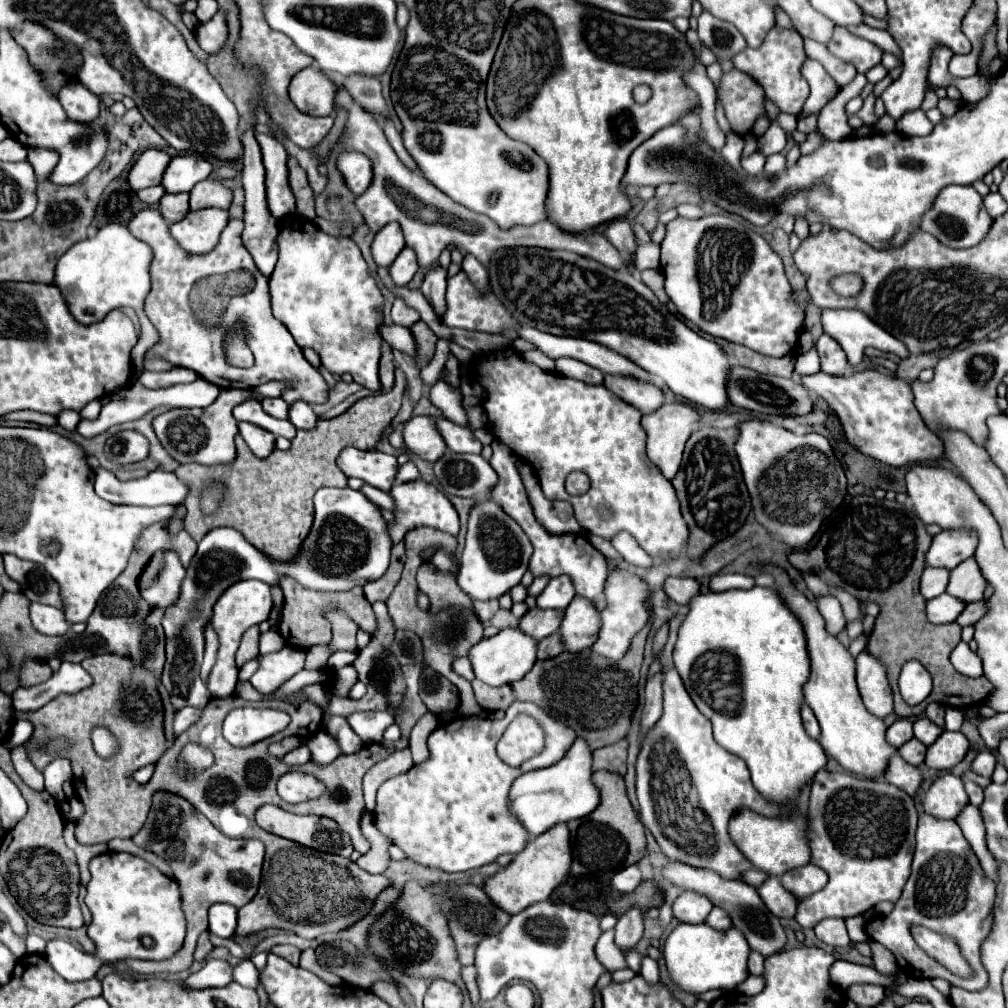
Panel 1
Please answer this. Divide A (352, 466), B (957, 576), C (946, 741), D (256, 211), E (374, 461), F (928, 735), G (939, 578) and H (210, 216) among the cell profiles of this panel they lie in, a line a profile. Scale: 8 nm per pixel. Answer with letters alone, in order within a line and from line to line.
A E
B
C
D
F
G
H

